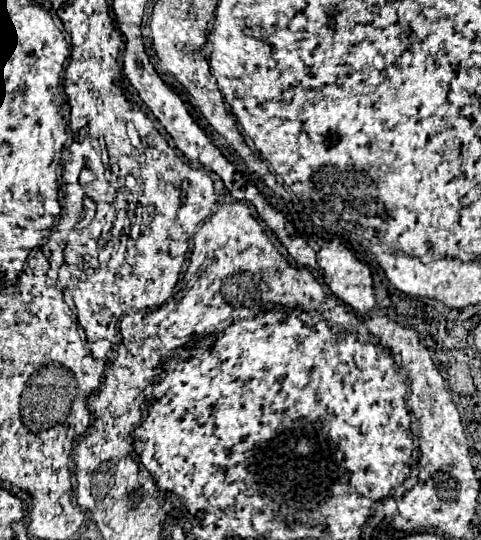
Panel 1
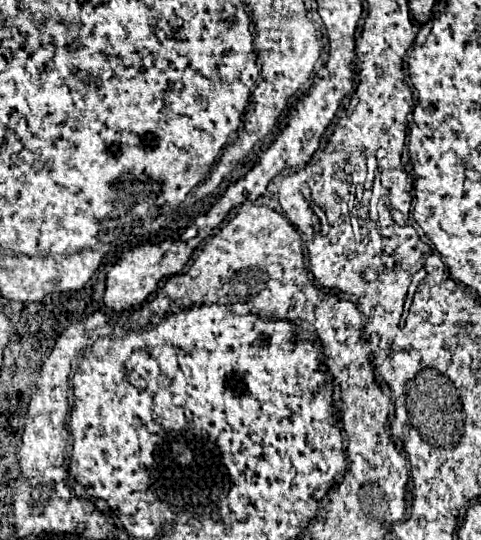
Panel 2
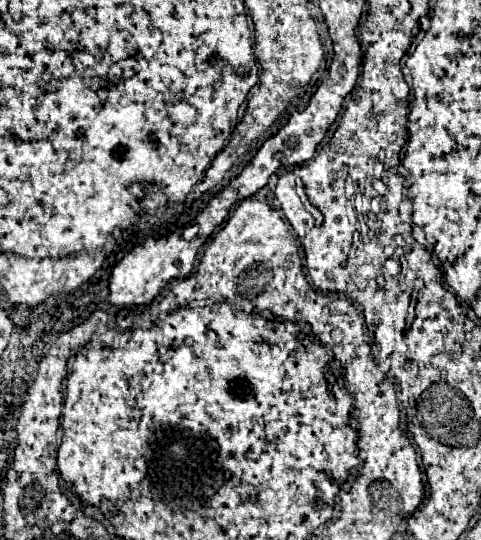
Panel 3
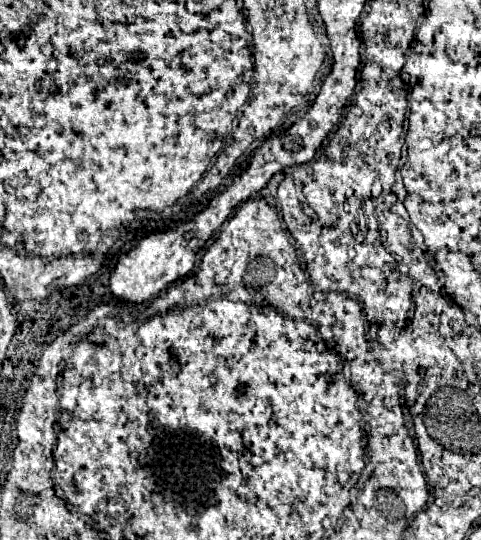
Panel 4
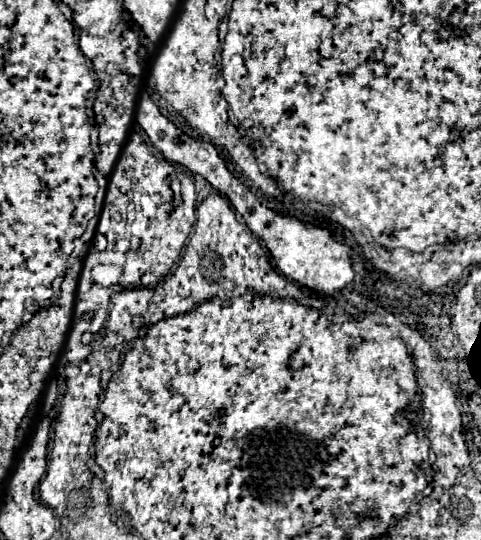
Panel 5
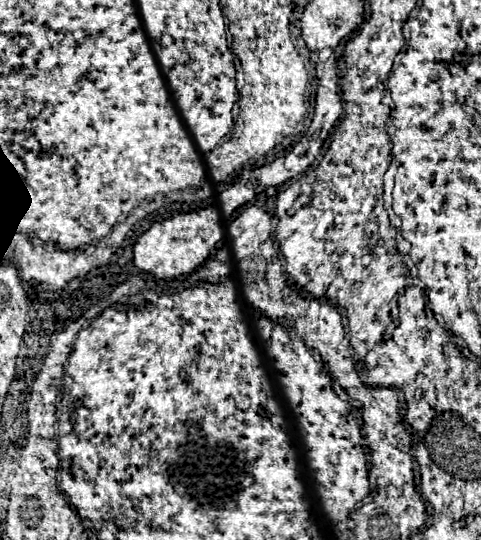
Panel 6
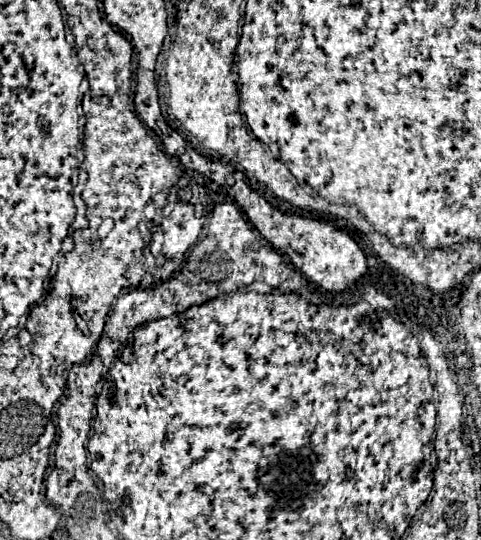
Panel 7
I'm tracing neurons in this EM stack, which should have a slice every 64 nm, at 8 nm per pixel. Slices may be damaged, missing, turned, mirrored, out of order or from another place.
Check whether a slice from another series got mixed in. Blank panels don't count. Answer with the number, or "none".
none

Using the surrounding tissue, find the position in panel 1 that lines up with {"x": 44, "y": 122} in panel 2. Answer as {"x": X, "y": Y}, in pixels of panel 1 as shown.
{"x": 439, "y": 118}

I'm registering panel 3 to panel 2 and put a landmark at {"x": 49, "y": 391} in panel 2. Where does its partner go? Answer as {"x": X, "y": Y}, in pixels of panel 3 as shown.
{"x": 45, "y": 391}

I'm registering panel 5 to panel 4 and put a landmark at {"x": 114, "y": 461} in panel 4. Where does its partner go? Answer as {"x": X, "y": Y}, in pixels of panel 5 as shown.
{"x": 358, "y": 457}

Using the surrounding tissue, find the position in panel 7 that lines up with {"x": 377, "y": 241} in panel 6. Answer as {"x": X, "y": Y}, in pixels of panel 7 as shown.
{"x": 92, "y": 236}

